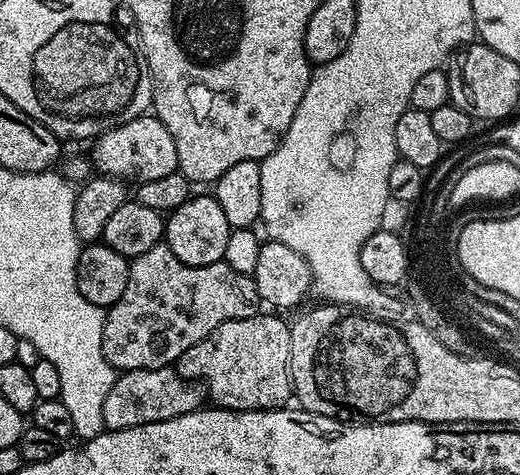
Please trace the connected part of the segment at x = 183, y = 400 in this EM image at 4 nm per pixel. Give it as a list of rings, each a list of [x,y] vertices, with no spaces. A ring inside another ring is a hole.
[[[173,367],[141,368],[122,372],[104,398],[104,422],[110,430],[144,426],[148,422],[164,422],[180,414],[196,412],[204,404],[204,392],[197,383],[186,380]]]

